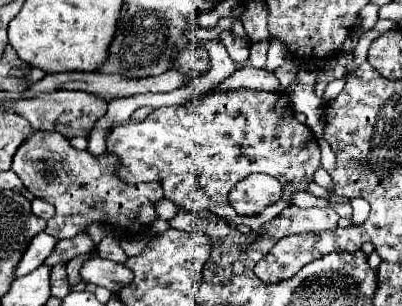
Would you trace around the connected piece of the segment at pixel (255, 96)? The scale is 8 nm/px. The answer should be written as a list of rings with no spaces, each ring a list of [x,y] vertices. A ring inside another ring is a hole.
[[[229,91],[229,93],[211,93],[207,95],[203,101],[195,103],[195,105],[173,105],[173,107],[161,107],[161,109],[155,109],[145,121],[141,123],[133,123],[133,121],[127,121],[119,127],[115,127],[109,135],[107,135],[107,151],[109,153],[115,153],[121,161],[121,167],[117,169],[117,175],[125,181],[125,183],[147,183],[147,181],[157,181],[161,183],[163,191],[165,191],[165,197],[169,201],[173,201],[177,205],[177,209],[181,211],[189,211],[189,213],[197,213],[197,211],[211,211],[215,215],[219,215],[221,219],[225,219],[229,225],[247,225],[251,229],[259,229],[263,223],[275,219],[285,207],[291,205],[291,195],[297,193],[297,191],[305,191],[307,185],[313,181],[313,175],[315,171],[321,167],[321,149],[319,149],[319,143],[317,143],[317,137],[313,135],[313,141],[311,141],[311,129],[307,129],[303,123],[299,123],[295,119],[295,113],[293,113],[293,107],[291,107],[291,99],[287,93],[277,93],[277,91]],[[251,173],[265,173],[265,175],[271,175],[275,177],[281,185],[283,185],[283,197],[281,201],[273,203],[271,207],[267,207],[261,215],[255,215],[255,217],[243,217],[243,215],[237,215],[235,209],[231,209],[229,201],[227,201],[227,195],[229,191],[235,187],[235,183],[239,183],[243,177],[251,175]]]

